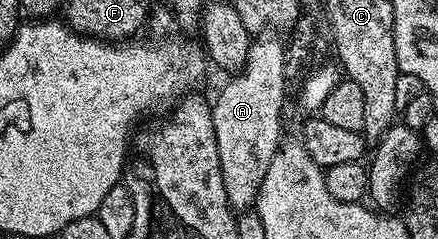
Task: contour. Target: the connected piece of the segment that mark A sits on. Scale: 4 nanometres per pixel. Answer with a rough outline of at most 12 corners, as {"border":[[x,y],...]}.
{"border":[[252,38],[211,103],[225,197],[259,198],[284,138],[284,42]]}

